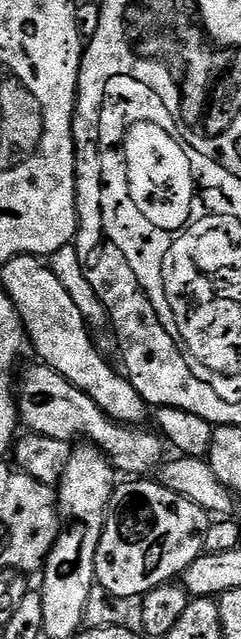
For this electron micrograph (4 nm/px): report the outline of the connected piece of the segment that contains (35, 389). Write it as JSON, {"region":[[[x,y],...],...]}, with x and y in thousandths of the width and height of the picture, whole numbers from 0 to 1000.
{"region":[[[145,571],[149,574],[116,574],[100,581],[100,601],[75,606],[75,656],[87,664],[100,662],[120,676],[137,681],[187,681],[191,684],[224,684],[228,687],[278,687],[286,690],[320,689],[361,690],[378,698],[402,700],[423,710],[444,715],[452,725],[485,739],[510,740],[531,746],[598,746],[618,740],[643,739],[664,726],[685,723],[689,695],[643,673],[593,674],[602,670],[581,665],[519,665],[473,659],[440,646],[423,646],[423,640],[407,640],[407,634],[390,634],[390,628],[373,621],[357,621],[357,615],[340,615],[340,609],[324,609],[307,603],[290,603],[290,596],[274,596],[274,590],[257,590],[224,577],[178,571]]]}

